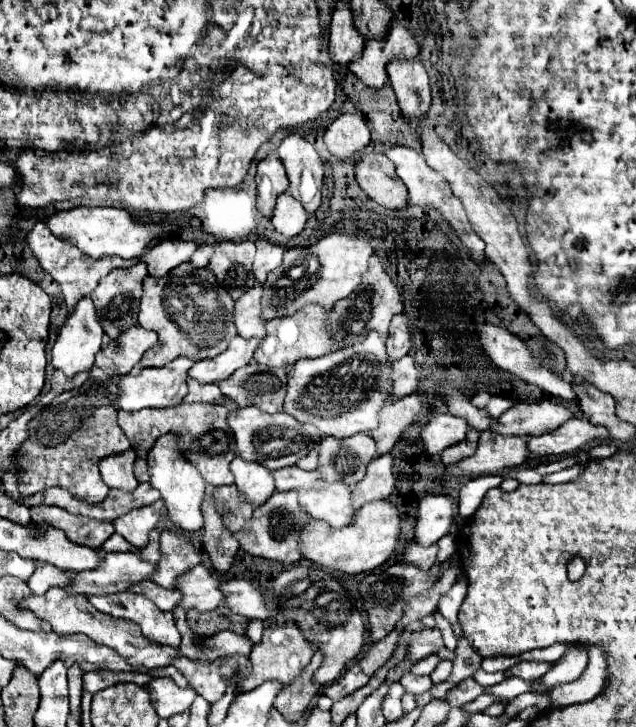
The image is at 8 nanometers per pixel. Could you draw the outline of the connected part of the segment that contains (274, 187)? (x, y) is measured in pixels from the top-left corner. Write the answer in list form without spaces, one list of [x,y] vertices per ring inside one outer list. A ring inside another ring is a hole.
[[[270,155],[258,163],[256,185],[258,185],[256,207],[258,211],[264,213],[264,217],[272,217],[276,197],[288,189],[288,177],[284,165],[276,155]]]

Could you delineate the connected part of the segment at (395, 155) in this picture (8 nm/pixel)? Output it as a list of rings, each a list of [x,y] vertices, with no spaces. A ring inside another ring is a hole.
[[[394,145],[394,147],[390,147],[390,149],[386,151],[386,157],[396,165],[398,177],[400,177],[400,179],[404,181],[404,185],[408,187],[408,201],[410,201],[410,205],[434,207],[434,209],[440,213],[440,217],[450,225],[450,229],[458,235],[458,239],[464,243],[464,247],[466,247],[466,251],[468,251],[468,257],[482,265],[482,263],[486,261],[486,257],[484,257],[484,241],[478,239],[478,235],[470,229],[466,211],[464,211],[460,199],[458,199],[458,197],[452,193],[452,189],[448,187],[448,181],[446,181],[440,173],[432,171],[432,169],[426,165],[422,153],[416,153],[416,151],[410,149],[410,147]]]

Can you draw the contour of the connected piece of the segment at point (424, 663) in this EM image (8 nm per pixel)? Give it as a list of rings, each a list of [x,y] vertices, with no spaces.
[[[428,655],[428,659],[420,659],[420,661],[416,661],[414,665],[412,665],[412,673],[416,673],[416,675],[430,675],[432,671],[434,671],[434,667],[438,665],[438,661],[440,661],[440,657],[438,655]]]

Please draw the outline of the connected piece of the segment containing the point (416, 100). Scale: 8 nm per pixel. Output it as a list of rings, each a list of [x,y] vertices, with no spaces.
[[[416,59],[392,61],[386,71],[402,117],[406,121],[424,117],[430,109],[430,85],[424,65]]]

